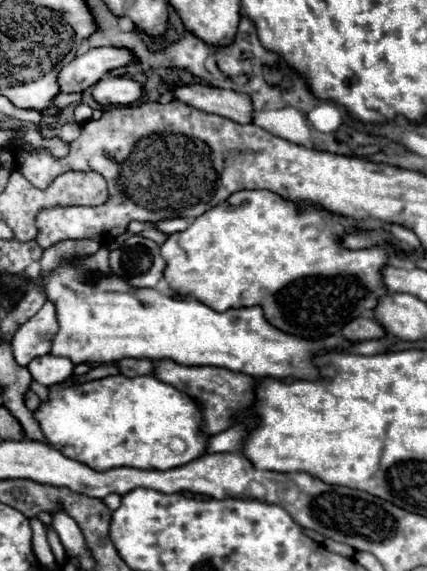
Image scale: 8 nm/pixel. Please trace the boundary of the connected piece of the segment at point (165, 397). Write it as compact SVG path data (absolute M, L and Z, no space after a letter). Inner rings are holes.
M117 375L79 385L69 385L69 381L53 385L49 387L49 401L41 403L41 407L35 411L35 419L55 449L69 459L91 465L91 469L173 469L193 461L195 457L201 457L207 447L207 435L199 431L201 413L195 401L175 387L157 381L153 375L133 379Z

